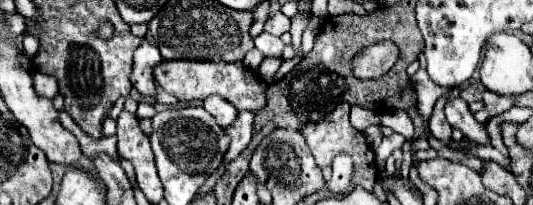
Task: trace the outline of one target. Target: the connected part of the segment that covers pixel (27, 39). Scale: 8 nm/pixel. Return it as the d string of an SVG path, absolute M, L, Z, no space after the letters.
M31 34L25 35L23 38L24 55L33 58L38 51L39 41Z

